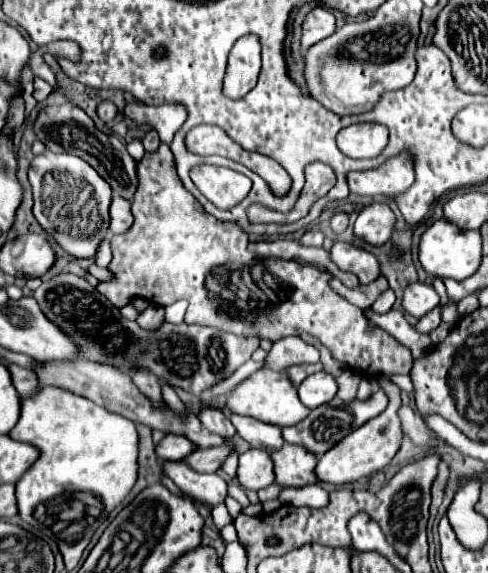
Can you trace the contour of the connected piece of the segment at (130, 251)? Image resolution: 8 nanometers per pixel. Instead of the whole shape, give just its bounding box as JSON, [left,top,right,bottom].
[97,143,413,375]

